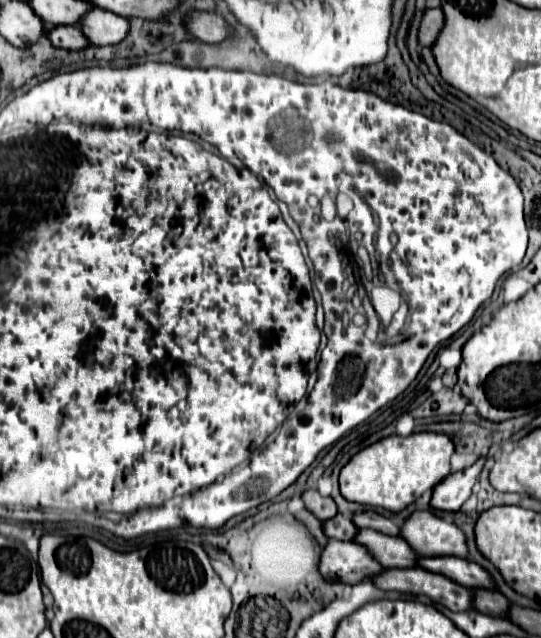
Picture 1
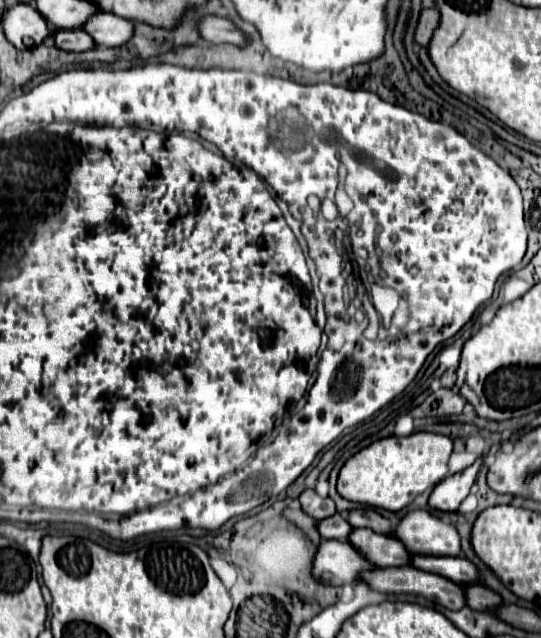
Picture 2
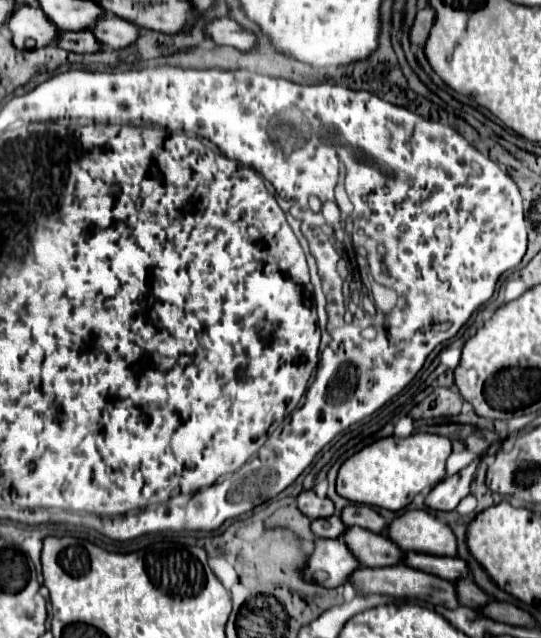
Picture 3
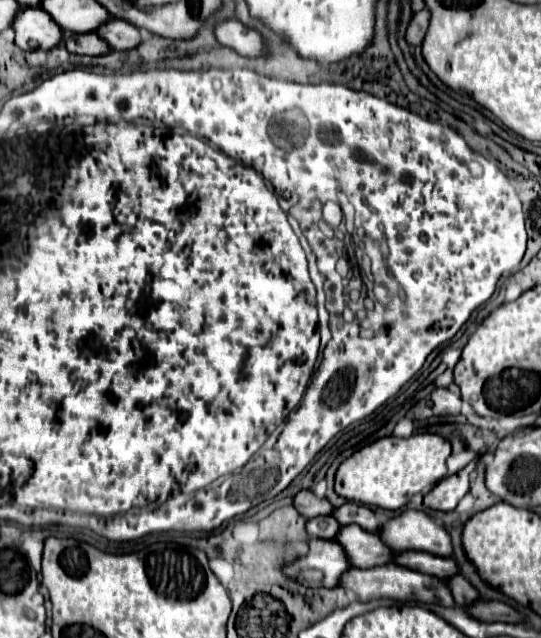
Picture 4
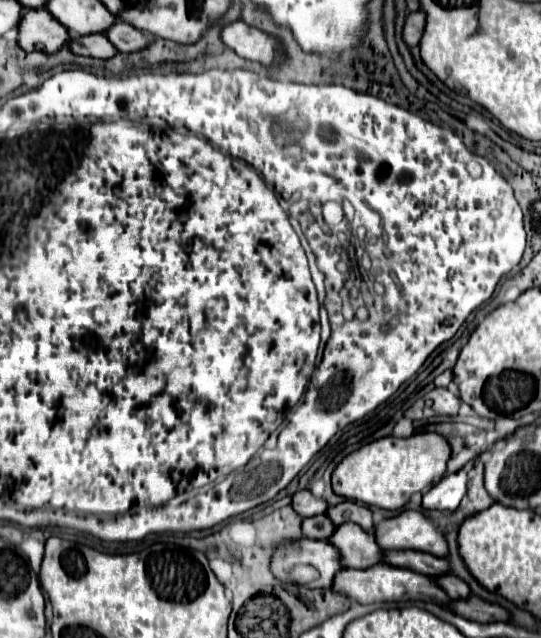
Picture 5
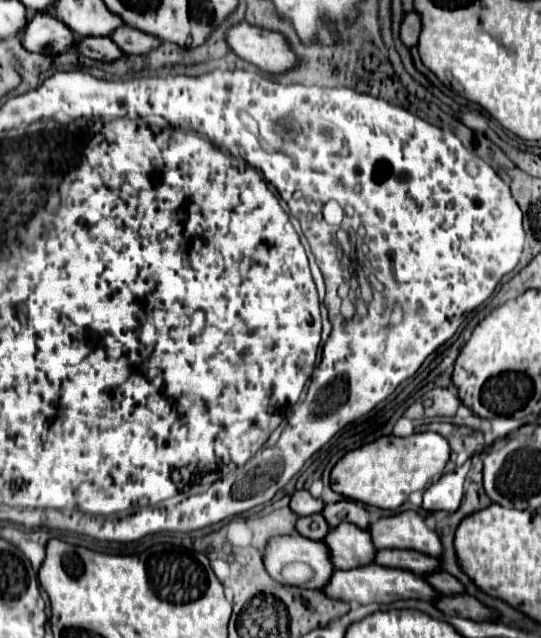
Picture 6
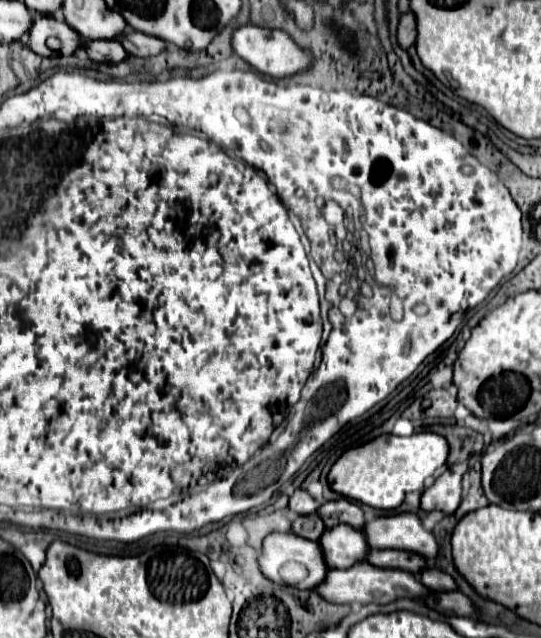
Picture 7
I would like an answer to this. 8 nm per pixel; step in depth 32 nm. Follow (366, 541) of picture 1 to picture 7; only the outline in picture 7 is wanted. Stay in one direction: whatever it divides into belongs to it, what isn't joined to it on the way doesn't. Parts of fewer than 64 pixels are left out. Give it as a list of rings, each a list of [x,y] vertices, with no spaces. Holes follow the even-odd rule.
[[[348,524],[330,528],[320,536],[318,544],[324,548],[328,568],[350,568],[354,562],[364,562],[368,544],[364,534]]]

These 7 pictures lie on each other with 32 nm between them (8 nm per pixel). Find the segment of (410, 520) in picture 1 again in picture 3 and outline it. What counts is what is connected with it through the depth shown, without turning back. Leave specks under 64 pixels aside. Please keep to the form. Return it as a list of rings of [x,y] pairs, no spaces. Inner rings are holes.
[[[406,510],[388,524],[386,536],[388,540],[396,540],[404,552],[456,556],[456,538],[452,530],[426,510]]]

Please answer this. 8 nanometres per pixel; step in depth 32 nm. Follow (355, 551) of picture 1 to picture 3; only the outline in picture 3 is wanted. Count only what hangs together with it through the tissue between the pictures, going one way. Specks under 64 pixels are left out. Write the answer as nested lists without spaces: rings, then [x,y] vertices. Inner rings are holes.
[[[314,540],[314,550],[304,562],[304,576],[320,586],[336,588],[348,582],[350,574],[360,568],[352,552],[340,540]]]

